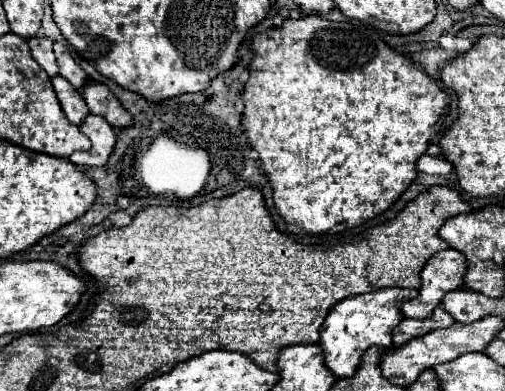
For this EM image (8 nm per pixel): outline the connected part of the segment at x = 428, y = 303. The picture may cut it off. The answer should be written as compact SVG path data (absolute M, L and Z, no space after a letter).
M457 249L435 253L421 271L423 285L419 289L419 295L401 307L403 315L413 319L427 319L431 311L443 301L445 293L465 287L465 273L467 259L463 253Z

